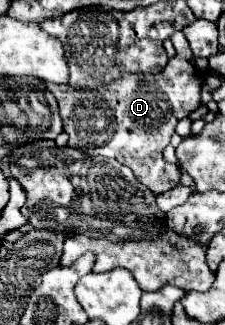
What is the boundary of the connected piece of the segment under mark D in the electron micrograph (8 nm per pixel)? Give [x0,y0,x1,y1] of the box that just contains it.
[46,31,200,195]

